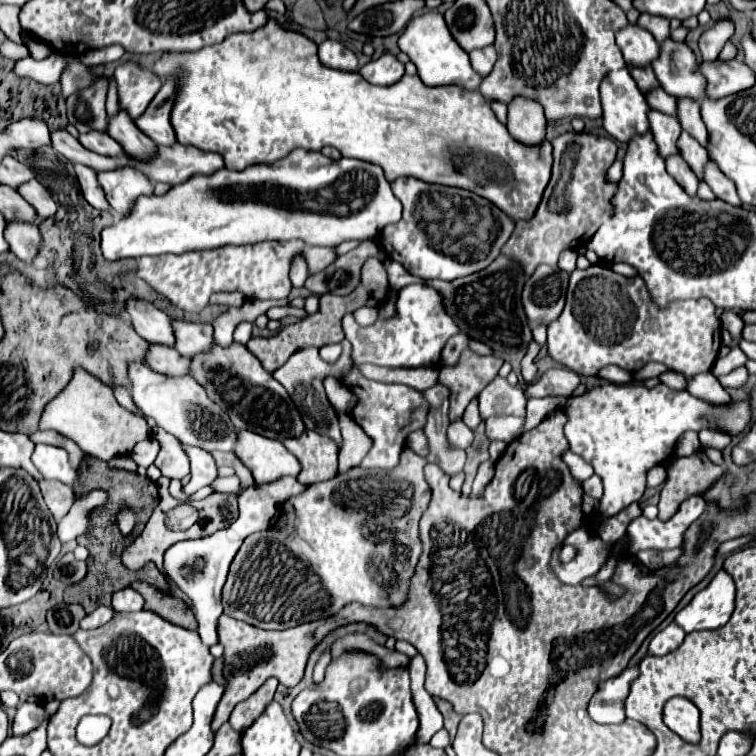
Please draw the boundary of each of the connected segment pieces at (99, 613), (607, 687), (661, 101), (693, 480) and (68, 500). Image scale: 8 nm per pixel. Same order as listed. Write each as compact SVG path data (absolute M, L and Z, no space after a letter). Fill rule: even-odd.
M98 606L94 612L86 614L84 620L80 620L80 628L84 628L84 630L98 628L98 626L102 626L104 622L108 622L112 616L114 616L114 610L112 610L110 606Z
M630 666L614 678L598 684L598 690L588 702L588 714L600 724L620 724L624 720L624 698L628 696L630 682L638 678L638 666Z
M660 86L654 88L654 90L650 90L650 92L646 92L644 96L646 96L646 102L648 102L650 108L676 116L676 98L672 98L670 94L666 94Z
M702 450L686 458L676 458L674 466L668 470L668 478L662 488L658 518L668 520L670 516L674 516L686 496L708 492L712 484L722 478L722 474L724 468L712 464Z
M40 480L40 490L44 494L44 502L54 514L56 520L64 518L74 504L74 492L60 480Z

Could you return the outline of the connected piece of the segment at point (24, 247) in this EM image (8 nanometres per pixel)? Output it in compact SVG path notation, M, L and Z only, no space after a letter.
M6 222L4 238L8 240L10 250L24 262L32 262L40 246L40 232L30 222Z

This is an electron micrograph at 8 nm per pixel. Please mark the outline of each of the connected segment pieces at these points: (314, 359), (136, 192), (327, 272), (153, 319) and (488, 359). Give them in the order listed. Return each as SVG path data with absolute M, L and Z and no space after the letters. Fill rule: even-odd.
M306 348L306 350L300 350L296 354L292 354L288 358L288 362L284 366L280 366L274 374L272 374L290 394L292 402L296 404L302 420L304 420L304 426L308 430L314 430L318 434L326 434L330 436L338 448L342 444L342 436L340 436L340 426L338 426L338 416L336 416L336 410L332 408L332 404L328 402L326 394L324 394L324 378L328 376L328 364L318 356L318 348Z
M110 170L110 172L98 172L100 186L108 198L110 208L120 214L128 216L138 196L152 196L154 184L148 182L142 174L136 174L136 170Z
M362 242L354 250L350 250L344 256L338 256L330 266L326 266L322 272L316 272L308 276L304 286L316 294L350 294L358 286L360 278L360 266L370 256L380 256L380 244L376 242Z
M128 300L124 310L130 314L134 330L148 342L174 346L174 334L170 326L170 318L146 300Z
M470 350L460 354L454 366L442 366L438 382L450 390L450 420L460 420L464 408L498 374L502 360L498 356L476 356Z

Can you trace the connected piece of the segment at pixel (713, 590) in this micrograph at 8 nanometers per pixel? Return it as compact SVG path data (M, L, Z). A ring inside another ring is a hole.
M718 572L696 600L682 608L674 622L688 634L694 630L716 630L728 622L734 610L736 588L726 572Z

